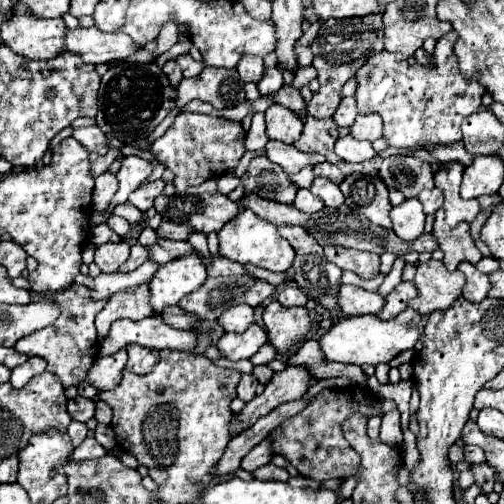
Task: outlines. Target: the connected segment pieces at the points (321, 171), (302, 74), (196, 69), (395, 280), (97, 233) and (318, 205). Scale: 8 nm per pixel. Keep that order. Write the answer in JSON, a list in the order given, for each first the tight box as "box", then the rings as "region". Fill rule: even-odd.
[{"box":[315,163,343,183],"region":[[[321,163],[321,165],[317,165],[315,167],[315,175],[321,175],[321,177],[329,177],[331,181],[335,181],[335,183],[341,183],[343,181],[343,173],[335,167],[335,165],[331,165],[331,163]]]},{"box":[293,67,317,89],"region":[[[299,67],[297,71],[295,71],[295,79],[293,79],[293,87],[295,89],[301,89],[303,85],[307,85],[313,77],[317,77],[317,71],[315,71],[315,67]]]},{"box":[177,55,203,77],"region":[[[181,55],[181,57],[177,57],[177,63],[179,63],[179,67],[183,69],[183,75],[185,77],[195,77],[195,75],[199,75],[201,71],[203,71],[203,63],[201,61],[195,61],[191,55]]]},{"box":[377,256,405,297],"region":[[[397,256],[392,270],[388,275],[386,275],[383,283],[380,285],[380,287],[377,289],[377,293],[380,295],[383,295],[383,297],[387,297],[389,293],[399,284],[401,283],[401,277],[403,268],[405,266],[403,256]]]},{"box":[91,223,123,246],"region":[[[106,223],[92,227],[91,243],[95,246],[102,245],[107,242],[119,243],[123,239],[112,231]]]},{"box":[293,189,323,213],"region":[[[299,189],[293,205],[305,213],[317,213],[323,209],[323,201],[319,197],[315,197],[309,189]]]}]

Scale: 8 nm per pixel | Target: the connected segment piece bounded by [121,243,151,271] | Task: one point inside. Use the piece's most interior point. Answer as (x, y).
(139, 254)

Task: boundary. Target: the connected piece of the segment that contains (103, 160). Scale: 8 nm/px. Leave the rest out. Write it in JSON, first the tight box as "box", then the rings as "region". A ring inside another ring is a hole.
{"box":[91,147,119,177],"region":[[[109,147],[109,153],[105,153],[105,155],[97,155],[97,153],[91,153],[91,173],[93,173],[93,177],[97,177],[97,175],[101,175],[103,171],[107,171],[109,169],[109,165],[113,163],[113,159],[119,155],[119,147]]]}

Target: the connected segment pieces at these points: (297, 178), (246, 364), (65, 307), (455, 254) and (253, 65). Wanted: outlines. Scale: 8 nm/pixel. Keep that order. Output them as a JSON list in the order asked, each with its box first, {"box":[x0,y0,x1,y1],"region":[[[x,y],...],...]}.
[{"box":[291,167,315,187],"region":[[[311,167],[299,171],[297,175],[291,175],[291,181],[293,181],[297,187],[311,187],[311,181],[313,181],[313,179],[315,179],[315,175],[313,175],[313,169],[311,169]]]},{"box":[215,359,253,373],"region":[[[219,359],[219,361],[215,361],[215,365],[223,365],[223,367],[231,367],[231,369],[239,369],[241,373],[251,373],[253,371],[253,363],[251,361],[247,361],[247,359],[243,359],[243,361],[229,361],[229,359]]]},{"box":[15,285,107,387],"region":[[[71,285],[69,289],[57,293],[57,305],[59,305],[59,317],[53,325],[39,329],[23,339],[19,339],[15,343],[15,349],[19,353],[25,355],[39,355],[47,361],[47,371],[55,373],[63,387],[71,387],[71,385],[79,385],[85,377],[87,371],[91,369],[93,361],[97,359],[97,331],[95,331],[95,315],[103,309],[103,305],[107,303],[107,299],[103,301],[95,301],[91,297],[91,291],[85,285]]]},{"box":[433,209,481,271],"region":[[[439,209],[435,213],[435,225],[433,225],[433,237],[439,243],[439,249],[445,253],[443,263],[447,271],[455,271],[461,261],[469,261],[471,265],[477,265],[481,261],[481,251],[475,247],[475,241],[469,235],[469,225],[459,223],[457,227],[449,227],[445,223],[445,211]]]},{"box":[237,55,265,83],"region":[[[245,55],[245,57],[241,57],[241,61],[237,65],[237,71],[239,71],[239,77],[245,83],[249,83],[249,81],[257,83],[263,77],[263,73],[265,73],[265,65],[263,65],[263,59],[261,57]]]}]

